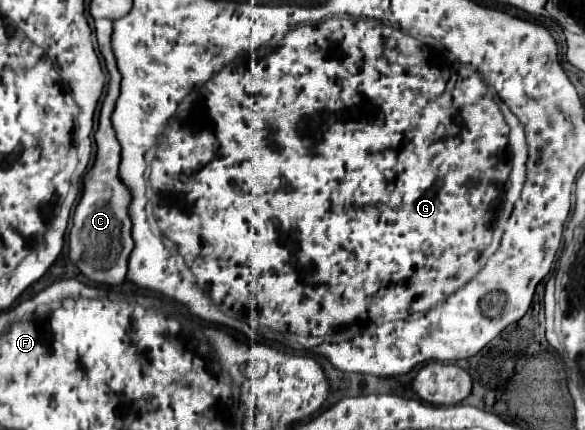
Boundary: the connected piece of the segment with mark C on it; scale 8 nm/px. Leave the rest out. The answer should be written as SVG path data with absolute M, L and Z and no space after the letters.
M100 18L96 20L96 40L98 40L98 46L100 46L100 52L106 60L106 70L110 74L110 82L108 82L108 90L106 90L106 98L102 102L102 108L100 108L100 126L96 130L96 162L92 166L92 170L86 174L84 178L84 194L74 210L74 226L70 230L70 258L72 262L82 270L82 274L94 282L102 282L102 284L122 284L124 278L126 278L126 272L128 272L128 258L130 258L130 252L134 248L134 240L132 240L132 220L130 220L130 204L132 204L132 192L128 190L128 186L122 182L120 178L120 142L116 138L116 130L112 126L112 112L114 112L114 104L120 96L120 72L116 68L116 58L114 58L114 52L112 52L112 20L108 18Z

